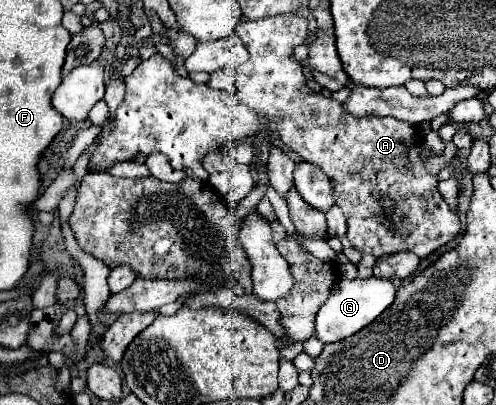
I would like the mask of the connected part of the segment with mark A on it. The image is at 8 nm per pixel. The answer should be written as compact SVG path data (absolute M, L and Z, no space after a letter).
M271 16L241 22L237 26L237 36L249 52L249 60L237 68L237 94L213 90L207 84L197 84L191 78L179 76L161 54L153 54L149 60L143 60L133 74L125 76L125 98L115 112L115 128L93 152L89 170L95 166L133 160L137 154L163 152L173 168L189 168L197 178L208 182L209 173L202 167L203 156L207 152L235 142L243 144L243 140L253 142L265 136L263 130L267 130L267 138L279 138L279 142L283 142L301 160L321 166L321 170L331 178L331 184L337 190L337 206L347 218L347 238L361 254L387 256L395 252L415 252L419 258L427 258L461 232L457 210L451 210L443 200L437 190L439 176L433 174L423 160L423 150L427 150L425 140L411 124L391 116L353 116L337 100L317 94L307 86L301 72L303 66L291 58L293 48L303 44L307 38L305 20L299 20L299 16Z

